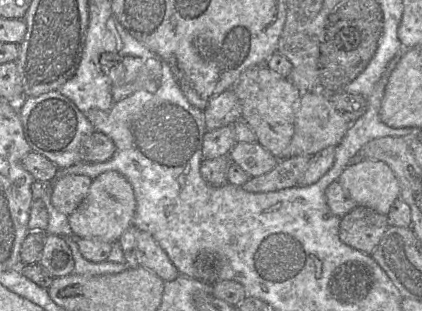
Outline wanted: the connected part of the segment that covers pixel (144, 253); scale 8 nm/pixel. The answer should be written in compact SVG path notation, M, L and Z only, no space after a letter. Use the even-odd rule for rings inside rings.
M138 231L136 241L139 266L153 271L165 282L174 280L180 275L167 253L150 233Z

